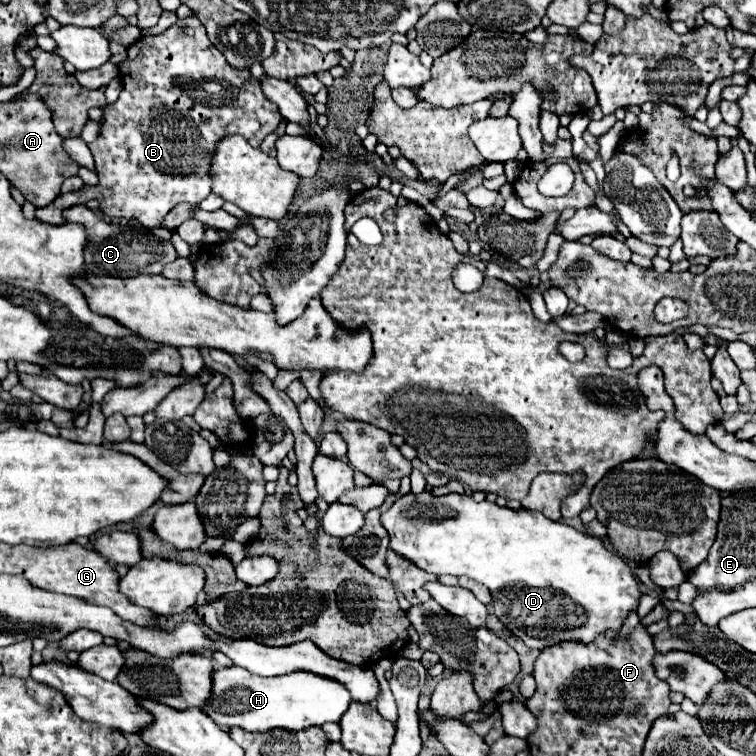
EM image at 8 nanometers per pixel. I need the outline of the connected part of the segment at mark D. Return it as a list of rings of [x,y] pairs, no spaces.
[[[423,491],[419,495],[409,493],[399,497],[389,511],[383,513],[383,527],[391,535],[391,549],[417,563],[417,567],[425,569],[427,573],[455,577],[467,575],[487,585],[493,595],[495,615],[499,621],[535,651],[543,651],[565,641],[587,645],[605,631],[619,631],[629,613],[637,611],[643,595],[627,561],[609,551],[601,539],[581,533],[565,523],[551,521],[537,511],[511,511],[489,501],[475,503],[467,493],[435,497]]]

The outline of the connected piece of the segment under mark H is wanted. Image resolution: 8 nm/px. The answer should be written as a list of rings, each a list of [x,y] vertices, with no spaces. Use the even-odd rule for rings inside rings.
[[[227,667],[221,669],[215,679],[213,679],[213,693],[211,699],[207,701],[207,707],[203,709],[203,713],[207,713],[221,729],[227,727],[243,727],[247,731],[273,731],[273,729],[285,729],[285,731],[303,731],[307,727],[313,725],[323,725],[327,721],[337,723],[341,719],[341,715],[347,711],[349,703],[351,703],[351,695],[345,689],[345,685],[341,685],[335,679],[311,673],[311,671],[293,671],[293,673],[285,673],[279,677],[259,677],[259,675],[251,675],[247,669],[243,667]]]

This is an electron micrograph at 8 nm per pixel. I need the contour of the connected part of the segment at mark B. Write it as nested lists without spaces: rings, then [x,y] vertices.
[[[187,17],[187,19],[179,19],[173,27],[169,27],[165,33],[161,35],[147,35],[147,37],[141,37],[137,39],[133,45],[129,45],[127,49],[127,59],[119,65],[119,71],[121,71],[121,81],[123,81],[123,91],[119,95],[119,99],[111,105],[107,105],[103,109],[103,133],[99,139],[95,139],[93,143],[89,143],[89,149],[93,153],[93,159],[95,159],[95,171],[97,171],[97,177],[99,177],[99,183],[97,185],[83,185],[79,191],[71,191],[71,193],[63,193],[59,195],[51,205],[43,207],[43,209],[37,209],[35,217],[39,221],[45,221],[45,223],[51,223],[51,225],[61,225],[65,223],[65,217],[63,217],[63,211],[75,203],[87,203],[91,199],[97,199],[103,207],[103,211],[109,215],[109,217],[127,217],[127,219],[139,219],[141,225],[149,227],[149,229],[159,229],[165,215],[179,203],[187,201],[187,203],[201,203],[207,195],[209,195],[209,189],[211,189],[211,161],[213,161],[213,155],[215,155],[215,143],[219,143],[223,139],[223,135],[243,135],[249,145],[253,147],[259,147],[261,141],[265,139],[267,133],[275,131],[279,121],[281,121],[281,115],[279,115],[279,109],[275,107],[275,103],[271,103],[263,91],[261,91],[261,83],[249,73],[249,69],[235,69],[231,67],[223,55],[211,45],[207,33],[205,33],[205,27],[199,23],[199,19],[195,17]]]

